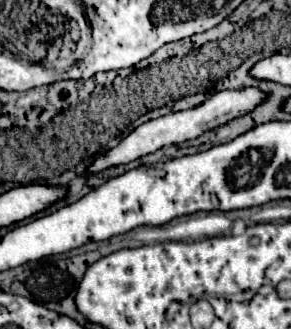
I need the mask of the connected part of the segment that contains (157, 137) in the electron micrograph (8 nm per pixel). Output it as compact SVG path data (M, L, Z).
M241 88L241 90L223 90L223 92L217 92L213 94L207 102L203 102L201 106L197 108L191 108L191 110L181 110L181 112L173 112L169 116L161 116L157 120L149 120L145 124L141 124L139 128L135 128L127 138L123 138L119 142L119 146L115 146L111 152L107 152L105 156L101 156L99 160L95 160L91 164L91 174L99 172L99 170L105 170L109 166L117 166L117 164L127 164L131 160L137 160L145 154L151 154L151 152L157 152L159 148L163 146L169 146L169 144L181 144L181 142L187 142L187 140L193 140L209 130L215 130L235 118L241 118L249 112L253 112L259 104L263 104L265 100L269 98L267 92L259 90L259 88Z

